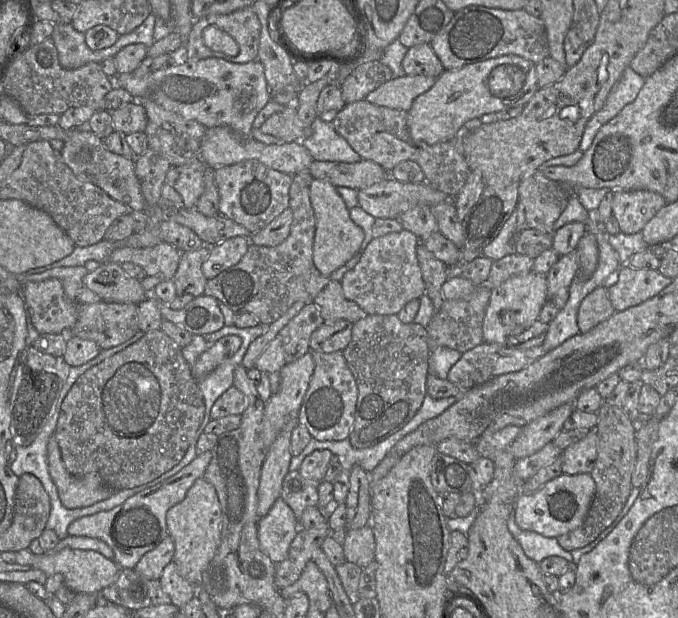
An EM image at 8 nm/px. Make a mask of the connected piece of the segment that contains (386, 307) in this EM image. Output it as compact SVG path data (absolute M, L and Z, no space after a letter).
M406 229L373 238L358 263L341 280L346 299L355 302L368 315L397 315L409 301L419 299L425 294L416 255L419 242L418 237Z

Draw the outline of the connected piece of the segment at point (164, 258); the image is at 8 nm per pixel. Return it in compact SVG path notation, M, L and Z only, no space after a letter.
M161 242L148 248L126 246L115 249L109 261L119 265L131 262L141 267L147 276L157 276L167 281L172 280L176 274L182 253L175 246Z

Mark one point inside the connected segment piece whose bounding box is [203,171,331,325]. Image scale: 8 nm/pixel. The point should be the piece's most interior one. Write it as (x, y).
(268, 280)

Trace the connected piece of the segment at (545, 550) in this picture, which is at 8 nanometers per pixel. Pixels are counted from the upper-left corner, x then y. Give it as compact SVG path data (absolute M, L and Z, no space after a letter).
M512 509L512 513L511 513L509 519L508 519L507 525L508 525L508 529L512 533L512 535L515 537L515 539L521 545L521 547L522 547L524 553L526 554L526 556L528 556L533 561L535 561L537 563L540 563L542 560L544 560L547 557L559 556L559 557L562 557L562 558L566 559L569 563L574 563L574 558L573 558L571 552L563 549L559 545L557 538L545 537L545 536L540 535L536 532L526 531L526 530L521 529L518 526L518 524L516 523L515 517L513 515L513 509Z

